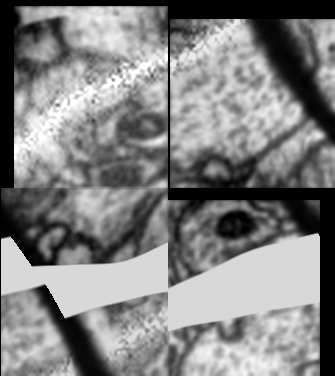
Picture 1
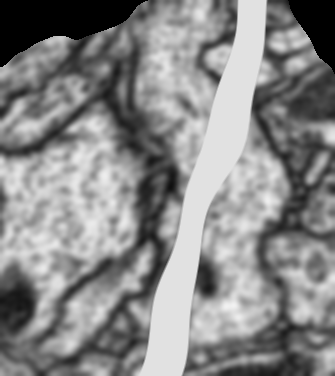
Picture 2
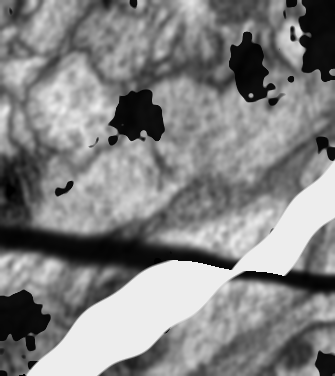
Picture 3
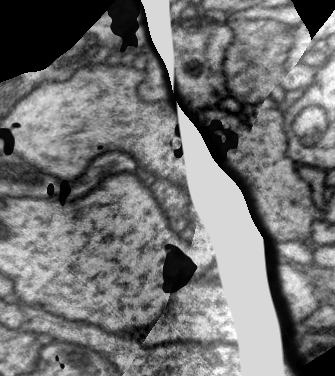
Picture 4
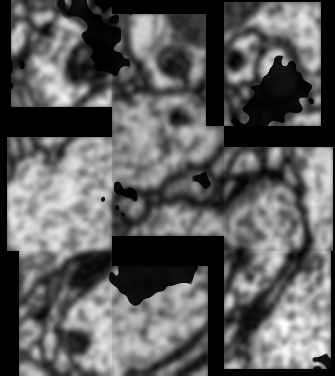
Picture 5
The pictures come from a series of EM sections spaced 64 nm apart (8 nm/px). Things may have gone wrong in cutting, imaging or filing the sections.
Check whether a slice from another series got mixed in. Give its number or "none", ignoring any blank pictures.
none

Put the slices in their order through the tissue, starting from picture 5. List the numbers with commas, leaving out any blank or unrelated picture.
5, 1, 4, 3, 2

